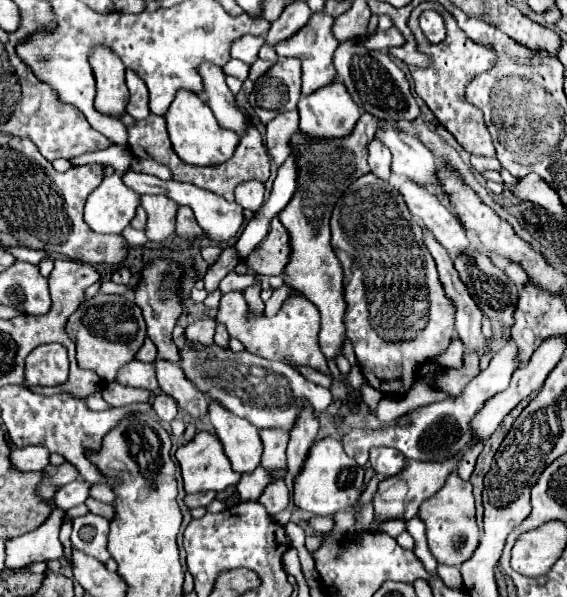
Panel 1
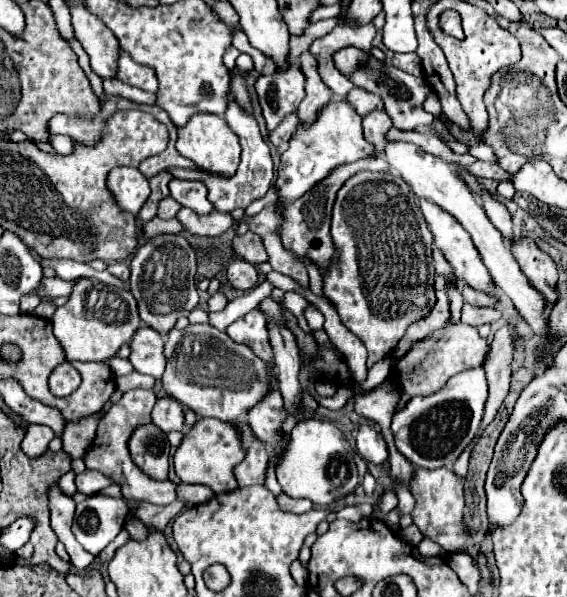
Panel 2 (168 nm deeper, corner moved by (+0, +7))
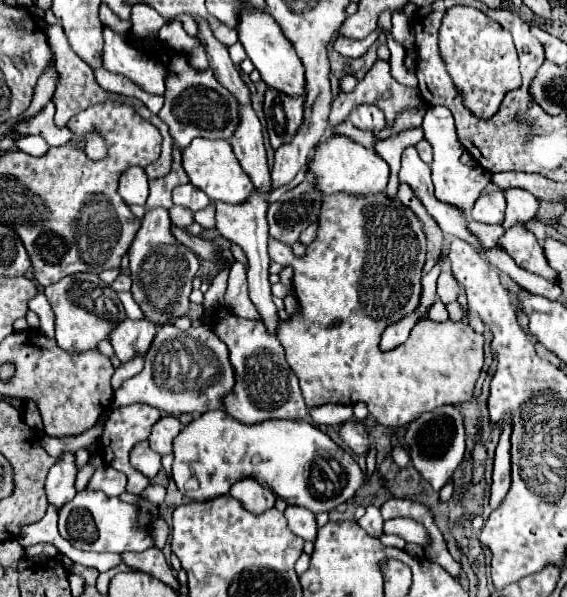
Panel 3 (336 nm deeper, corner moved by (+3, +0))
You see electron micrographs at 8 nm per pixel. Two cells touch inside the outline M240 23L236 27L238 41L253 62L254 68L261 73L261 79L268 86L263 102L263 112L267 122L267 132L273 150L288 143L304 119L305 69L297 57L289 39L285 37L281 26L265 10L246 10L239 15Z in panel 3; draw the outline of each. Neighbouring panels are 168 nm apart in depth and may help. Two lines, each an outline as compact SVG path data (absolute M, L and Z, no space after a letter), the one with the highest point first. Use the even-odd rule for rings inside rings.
M246 10L239 15L240 23L236 27L238 41L247 53L247 58L253 62L254 68L261 73L261 79L274 91L288 96L301 96L305 92L305 69L297 57L289 39L285 37L281 26L265 10Z
M267 88L263 102L263 112L267 122L267 132L273 150L288 143L304 119L304 95L288 96Z

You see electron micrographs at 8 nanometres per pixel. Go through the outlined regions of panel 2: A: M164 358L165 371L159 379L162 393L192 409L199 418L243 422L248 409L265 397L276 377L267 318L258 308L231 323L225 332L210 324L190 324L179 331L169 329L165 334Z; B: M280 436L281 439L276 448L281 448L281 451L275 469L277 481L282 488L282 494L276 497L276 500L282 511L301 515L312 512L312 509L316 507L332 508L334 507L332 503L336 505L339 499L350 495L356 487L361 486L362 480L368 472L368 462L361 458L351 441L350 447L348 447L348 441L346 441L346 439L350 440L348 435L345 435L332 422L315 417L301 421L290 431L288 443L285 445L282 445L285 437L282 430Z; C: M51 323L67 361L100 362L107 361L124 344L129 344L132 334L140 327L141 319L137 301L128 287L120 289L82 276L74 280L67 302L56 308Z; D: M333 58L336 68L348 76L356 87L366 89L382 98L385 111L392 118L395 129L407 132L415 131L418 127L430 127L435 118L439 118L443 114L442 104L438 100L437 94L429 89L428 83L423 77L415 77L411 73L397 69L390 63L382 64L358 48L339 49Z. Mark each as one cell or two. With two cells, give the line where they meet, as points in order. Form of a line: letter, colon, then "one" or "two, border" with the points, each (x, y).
A: two, border (224, 332), (234, 341), (245, 344), (262, 360), (273, 367)
B: two, border (282, 492), (294, 498), (307, 498), (315, 507)
C: one
D: two, border (430, 90), (424, 97), (422, 106), (435, 117)

